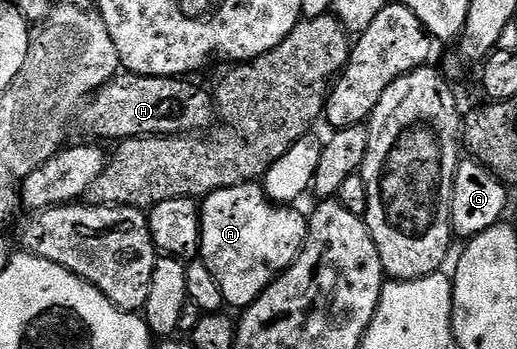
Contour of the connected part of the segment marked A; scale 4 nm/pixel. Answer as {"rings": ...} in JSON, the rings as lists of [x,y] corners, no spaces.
{"rings":[[[258,183],[212,191],[207,197],[201,198],[200,212],[200,259],[206,264],[208,271],[212,271],[216,283],[220,283],[223,302],[234,311],[247,309],[296,260],[302,244],[306,242],[307,214],[297,213],[294,207],[283,207],[271,201],[266,196],[265,188]]]}

